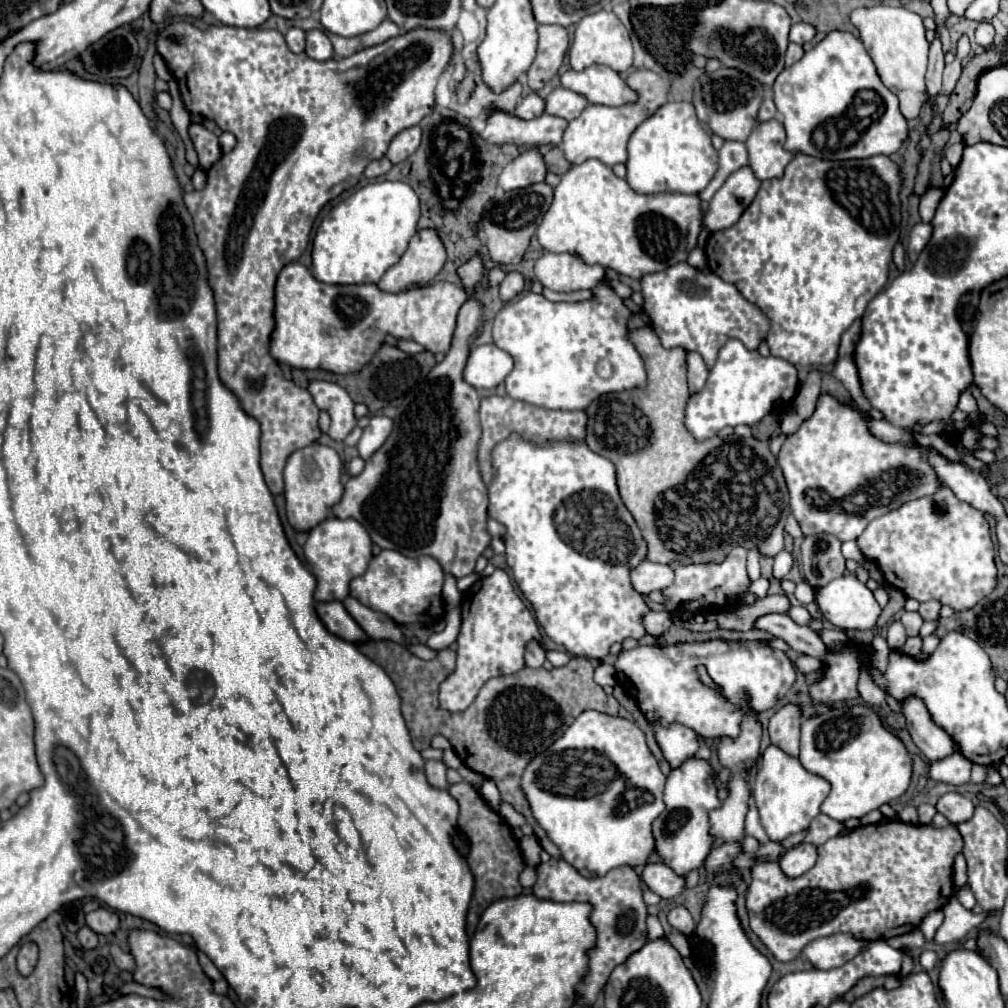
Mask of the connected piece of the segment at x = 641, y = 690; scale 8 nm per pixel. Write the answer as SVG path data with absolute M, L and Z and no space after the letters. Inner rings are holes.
M723 639L715 641L705 641L705 643L677 643L671 647L635 647L631 651L621 651L615 661L615 671L617 671L617 683L637 699L641 711L645 717L653 719L659 717L665 725L669 723L681 723L685 727L691 727L699 735L709 735L709 737L737 737L739 735L739 721L741 721L741 711L743 711L743 699L745 695L751 699L751 709L755 713L761 713L765 709L771 709L795 683L795 667L789 661L789 657L783 651L771 649L765 641L737 641L737 643L727 643ZM703 663L713 677L713 681L721 687L721 693L713 691L711 687L703 685L697 679L695 665Z

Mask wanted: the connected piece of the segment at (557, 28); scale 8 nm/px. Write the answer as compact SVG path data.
M539 25L539 47L537 57L527 71L529 87L533 91L541 89L547 81L551 81L559 67L563 65L565 53L569 49L567 29L561 25Z

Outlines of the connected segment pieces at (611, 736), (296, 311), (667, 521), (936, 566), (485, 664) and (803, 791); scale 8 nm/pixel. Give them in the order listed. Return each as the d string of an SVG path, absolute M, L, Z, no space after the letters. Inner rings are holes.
M601 711L579 713L575 723L571 723L571 727L567 727L547 751L535 755L535 759L527 763L521 775L521 787L523 795L527 795L531 813L547 837L559 847L561 857L585 877L605 875L621 865L643 867L653 853L655 841L651 835L651 823L665 809L665 775L651 755L645 735L633 721Z
M289 263L281 269L275 283L275 329L269 341L269 353L277 363L285 363L297 369L325 369L333 373L359 371L371 355L383 345L385 335L397 339L411 339L423 345L431 353L447 353L455 333L457 313L467 301L465 289L437 281L427 287L415 287L403 293L385 293L377 285L327 285L317 281L311 271L301 263Z
M651 327L629 333L631 343L639 351L645 369L647 385L619 393L607 393L595 399L587 409L585 443L597 455L611 459L617 467L617 487L625 507L643 531L647 543L647 561L653 563L709 563L723 561L727 549L735 543L747 549L759 549L767 557L775 557L783 549L783 527L789 515L789 491L779 473L777 459L769 451L769 443L751 439L707 439L695 441L683 425L683 413L689 399L687 361L681 347L665 349ZM705 477L711 477L713 495L705 497Z
M941 485L933 495L913 499L911 503L903 503L899 509L873 519L865 527L863 535L859 535L857 547L865 555L865 559L877 563L885 579L907 597L917 601L935 599L941 605L949 605L953 611L965 611L975 607L997 585L995 547L991 543L987 519L969 503L957 499L947 485Z
M495 569L493 575L479 579L463 595L463 625L457 637L457 665L451 675L439 685L439 705L445 711L465 711L477 697L487 679L511 675L525 667L523 649L529 639L539 639L539 627L525 603L515 593L507 573Z
M769 745L761 757L761 767L757 779L753 783L753 799L759 811L759 819L763 829L767 831L771 841L783 841L793 833L803 831L813 817L819 815L819 807L829 795L831 785L819 777L803 769L803 765L791 755L783 753L779 747Z

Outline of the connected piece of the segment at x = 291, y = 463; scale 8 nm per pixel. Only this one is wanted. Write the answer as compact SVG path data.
M307 445L299 451L293 451L285 463L283 481L285 481L285 499L287 499L287 519L297 531L313 529L323 521L331 507L341 499L341 457L333 447L327 445Z

